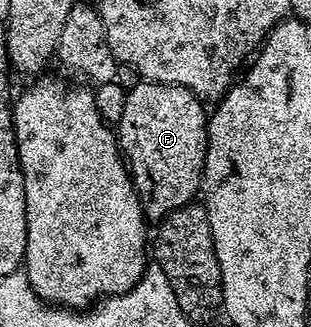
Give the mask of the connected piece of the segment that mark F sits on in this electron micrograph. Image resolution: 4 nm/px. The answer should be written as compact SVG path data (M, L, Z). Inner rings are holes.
M143 80L129 89L125 110L117 125L119 151L127 161L127 171L143 204L143 214L148 221L158 222L173 210L192 203L203 187L203 167L207 153L207 121L209 112L204 101L187 88L172 84L158 84L156 80Z

